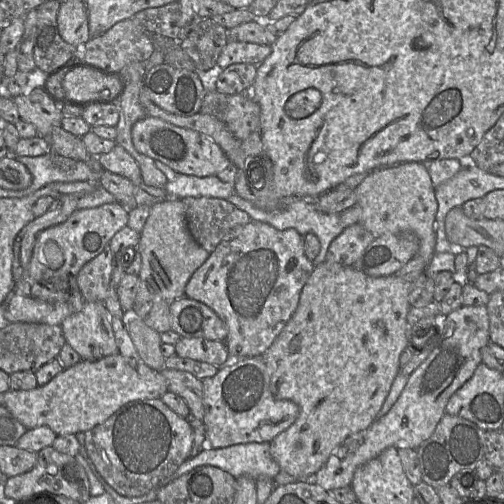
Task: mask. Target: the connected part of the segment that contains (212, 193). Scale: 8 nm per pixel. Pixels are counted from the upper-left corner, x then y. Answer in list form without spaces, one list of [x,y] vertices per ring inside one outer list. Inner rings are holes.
[[[154,161],[156,167],[167,177],[165,191],[167,198],[216,197],[226,199],[237,194],[234,185],[223,182],[217,175],[198,177],[174,171],[161,161]]]

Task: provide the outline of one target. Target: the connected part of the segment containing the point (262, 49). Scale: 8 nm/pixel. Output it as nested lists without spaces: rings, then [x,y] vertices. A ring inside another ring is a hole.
[[[229,40],[222,49],[217,64],[225,69],[236,63],[260,65],[272,52],[272,46]]]

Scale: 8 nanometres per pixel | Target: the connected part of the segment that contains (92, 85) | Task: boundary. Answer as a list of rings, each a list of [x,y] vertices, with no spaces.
[[[75,68],[63,80],[65,101],[92,102],[113,97],[119,90],[115,77],[102,76],[87,68]]]

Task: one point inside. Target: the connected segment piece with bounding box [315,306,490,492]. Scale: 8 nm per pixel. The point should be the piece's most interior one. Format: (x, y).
(413, 418)

